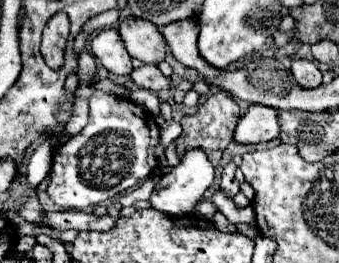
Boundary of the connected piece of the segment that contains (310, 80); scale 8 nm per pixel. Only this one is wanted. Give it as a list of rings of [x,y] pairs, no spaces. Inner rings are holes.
[[[293,59],[291,73],[293,73],[297,85],[303,87],[303,89],[315,89],[315,87],[321,85],[321,71],[319,71],[317,65],[311,63],[311,61]]]

